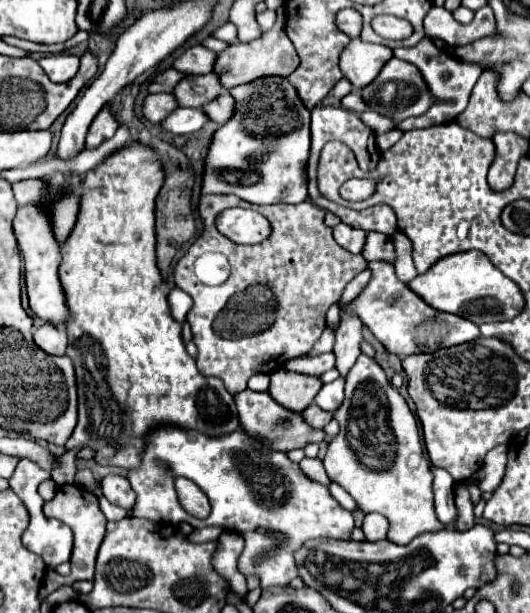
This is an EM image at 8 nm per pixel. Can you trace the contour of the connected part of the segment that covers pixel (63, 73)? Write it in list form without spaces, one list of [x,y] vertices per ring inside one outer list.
[[[55,54],[45,56],[39,60],[39,66],[45,70],[45,74],[53,82],[67,82],[71,80],[79,70],[79,56],[73,54]]]

